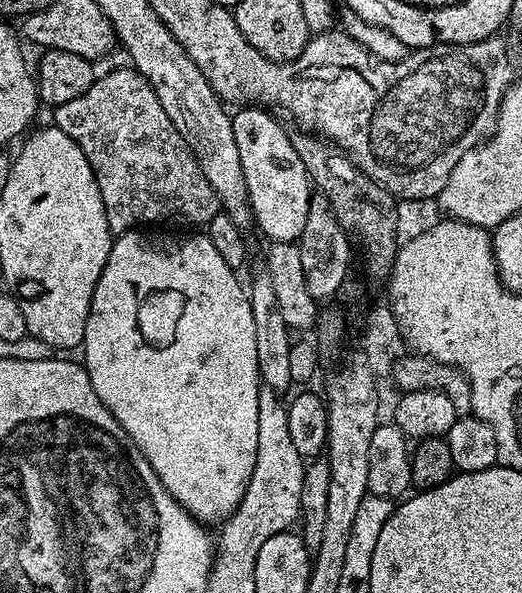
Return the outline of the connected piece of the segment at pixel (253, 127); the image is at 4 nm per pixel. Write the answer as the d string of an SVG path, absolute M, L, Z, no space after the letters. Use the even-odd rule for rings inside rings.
M263 106L240 107L231 117L233 138L237 138L237 154L241 154L241 170L245 170L245 186L251 203L254 227L259 227L268 236L268 241L276 244L295 244L301 238L301 230L305 230L305 217L309 215L313 185L307 175L305 162L301 162L301 158L297 158L297 150L293 150L289 132L267 112L270 111Z

